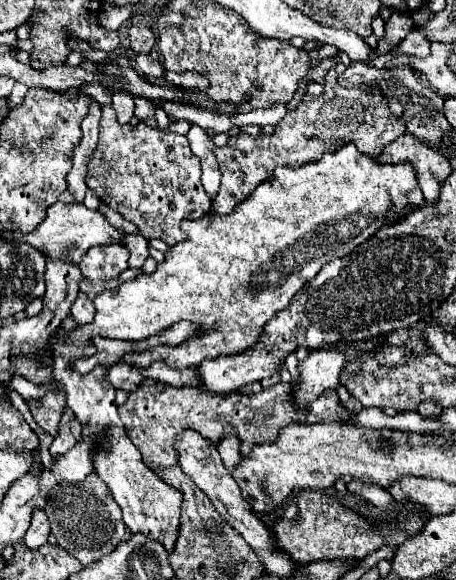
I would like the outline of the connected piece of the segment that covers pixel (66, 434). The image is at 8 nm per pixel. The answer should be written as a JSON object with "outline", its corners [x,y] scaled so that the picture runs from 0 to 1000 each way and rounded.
{"outline":[[[143,705],[138,709],[138,719],[134,719],[134,729],[129,729],[129,750],[121,753],[116,767],[112,767],[112,784],[125,788],[134,781],[147,781],[160,767],[164,767],[164,753],[156,750],[156,726],[164,722],[164,716],[156,712],[156,705]]]}

